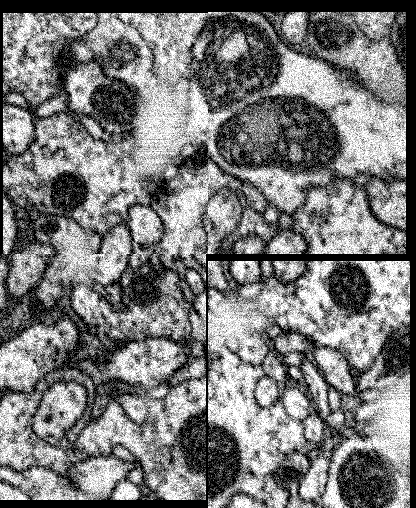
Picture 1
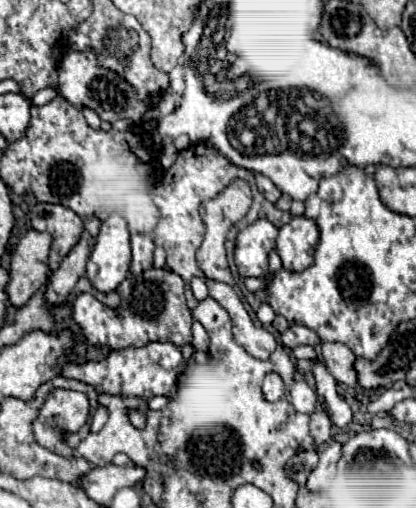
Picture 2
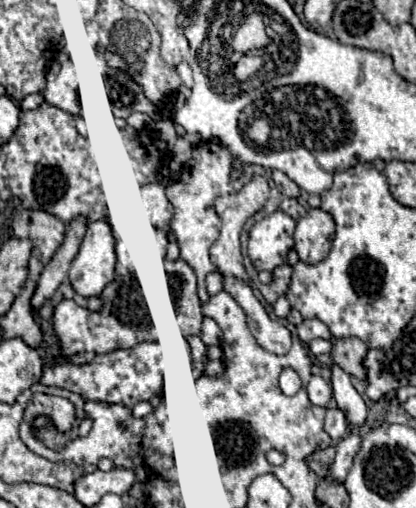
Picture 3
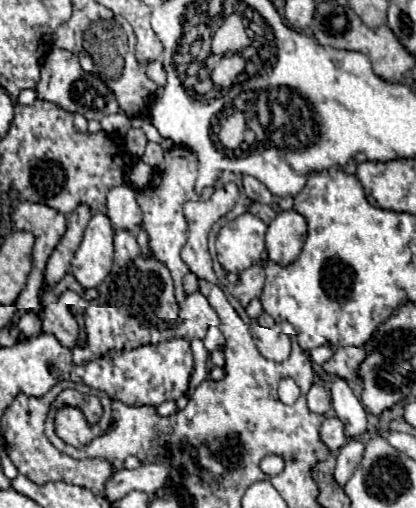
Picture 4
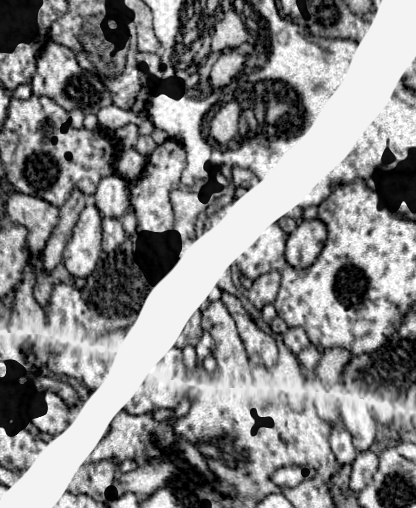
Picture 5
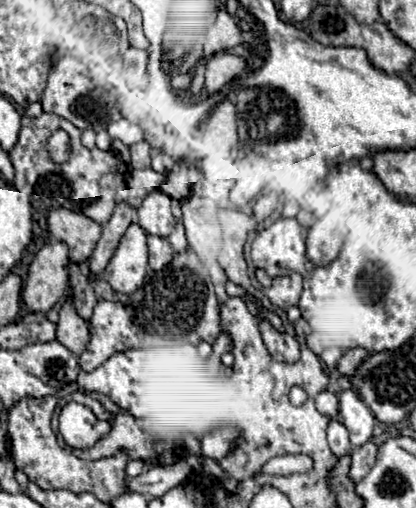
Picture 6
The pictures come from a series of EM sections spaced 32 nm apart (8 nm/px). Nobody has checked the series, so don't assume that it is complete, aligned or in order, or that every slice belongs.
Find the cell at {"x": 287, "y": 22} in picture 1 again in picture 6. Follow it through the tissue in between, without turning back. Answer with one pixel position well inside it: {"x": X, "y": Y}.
{"x": 297, "y": 5}

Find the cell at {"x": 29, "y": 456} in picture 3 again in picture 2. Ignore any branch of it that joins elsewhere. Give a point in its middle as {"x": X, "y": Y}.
{"x": 19, "y": 454}

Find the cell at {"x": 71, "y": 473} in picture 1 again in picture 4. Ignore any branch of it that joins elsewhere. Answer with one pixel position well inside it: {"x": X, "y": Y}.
{"x": 149, "y": 478}

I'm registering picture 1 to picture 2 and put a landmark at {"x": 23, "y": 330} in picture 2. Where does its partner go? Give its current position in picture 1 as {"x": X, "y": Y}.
{"x": 21, "y": 321}

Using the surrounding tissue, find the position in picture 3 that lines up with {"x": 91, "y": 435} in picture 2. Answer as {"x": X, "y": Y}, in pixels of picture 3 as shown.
{"x": 78, "y": 440}

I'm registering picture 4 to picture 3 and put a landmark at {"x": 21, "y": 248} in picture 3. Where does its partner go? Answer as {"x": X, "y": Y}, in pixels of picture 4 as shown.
{"x": 25, "y": 239}

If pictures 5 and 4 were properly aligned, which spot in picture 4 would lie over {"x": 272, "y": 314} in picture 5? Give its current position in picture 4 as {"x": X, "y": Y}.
{"x": 260, "y": 309}

